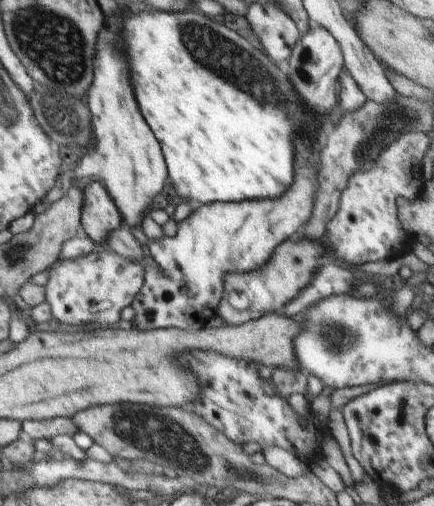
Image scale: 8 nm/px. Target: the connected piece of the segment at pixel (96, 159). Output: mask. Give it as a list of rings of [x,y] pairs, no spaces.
[[[119,16],[119,20],[113,20],[113,18],[105,17],[105,23],[103,24],[103,30],[99,32],[99,36],[97,36],[97,44],[95,44],[95,62],[93,62],[93,82],[95,84],[91,84],[93,86],[93,96],[89,96],[89,110],[91,110],[91,124],[93,124],[93,136],[95,136],[95,148],[91,150],[91,152],[87,152],[87,154],[82,153],[83,156],[77,160],[78,166],[74,171],[73,176],[75,178],[94,178],[100,180],[103,184],[105,184],[105,188],[109,190],[109,194],[112,196],[113,201],[115,202],[116,207],[118,208],[119,214],[121,214],[121,218],[123,218],[123,222],[125,222],[126,226],[130,228],[139,228],[141,226],[141,222],[143,222],[143,212],[147,210],[147,206],[153,202],[153,198],[165,188],[165,180],[167,180],[167,168],[165,166],[165,160],[163,160],[163,152],[161,152],[161,146],[159,146],[159,142],[157,142],[157,138],[155,138],[155,134],[151,132],[151,128],[147,126],[147,122],[143,120],[145,116],[141,116],[141,112],[139,112],[139,106],[137,106],[137,102],[135,102],[135,96],[133,96],[133,88],[131,88],[131,84],[129,84],[129,70],[127,70],[127,64],[125,64],[125,58],[123,58],[123,54],[119,52],[121,50],[121,42],[119,42],[119,38],[117,38],[117,30],[119,30],[119,24],[121,20],[121,16]]]

